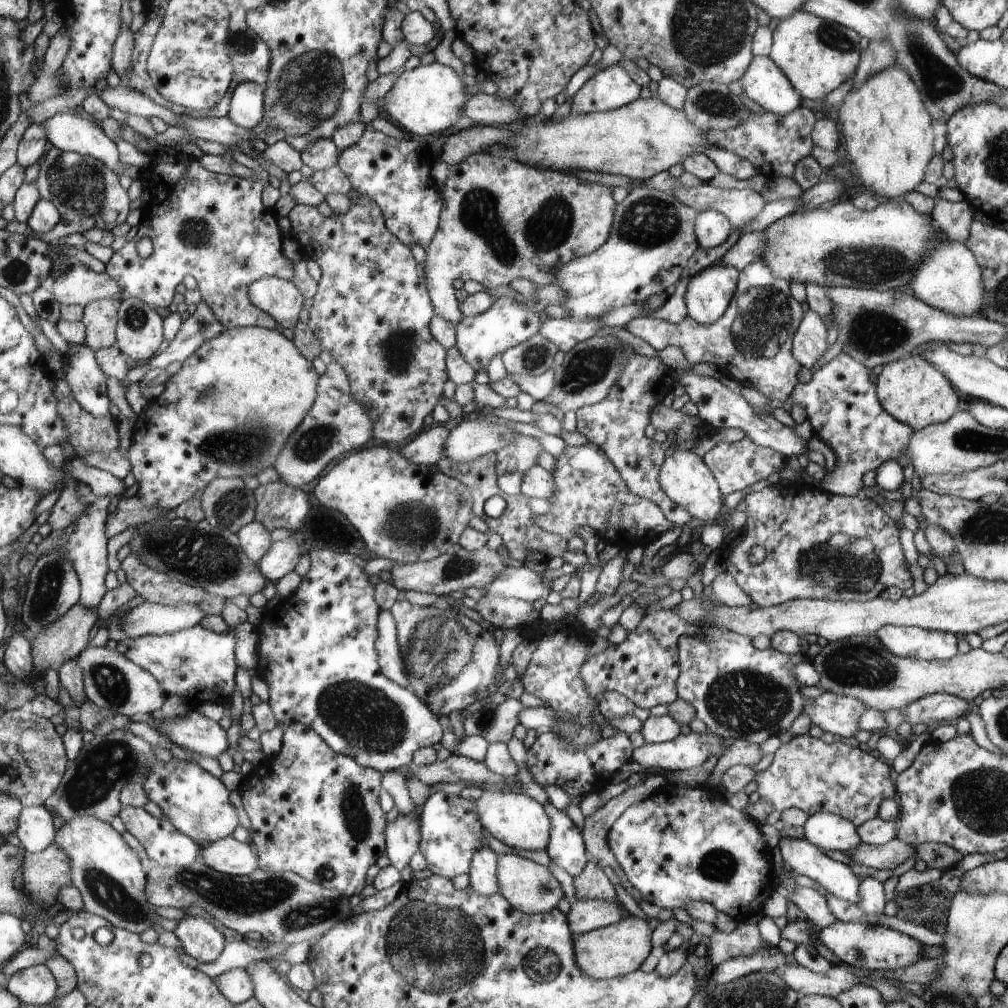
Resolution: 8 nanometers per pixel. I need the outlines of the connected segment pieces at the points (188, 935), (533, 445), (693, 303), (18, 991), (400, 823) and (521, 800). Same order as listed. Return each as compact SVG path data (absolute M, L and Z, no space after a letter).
M189 914L170 932L180 940L184 953L204 964L215 962L228 942L212 922Z
M518 436L508 446L496 451L497 476L516 471L526 471L537 465L537 458L543 446L532 436Z
M710 266L690 278L684 300L687 317L704 326L725 316L737 294L740 272L734 266Z
M45 964L20 968L9 981L8 988L22 1000L22 1003L44 1005L56 997L56 980Z
M420 806L416 812L398 814L389 828L385 830L385 843L388 845L386 855L389 862L402 872L410 866L412 856L419 850L421 840Z
M501 791L477 792L475 799L477 809L473 813L476 812L480 816L485 831L502 844L517 850L548 850L552 820L546 814L545 807L536 799L525 794L504 794Z

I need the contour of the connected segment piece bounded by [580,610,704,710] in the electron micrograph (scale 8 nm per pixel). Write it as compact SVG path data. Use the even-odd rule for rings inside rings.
M652 610L620 644L606 648L590 657L580 668L580 676L587 685L586 691L594 698L605 691L626 695L634 707L651 710L657 705L672 704L676 696L677 680L681 676L680 636L704 636L702 628L684 622L671 610Z

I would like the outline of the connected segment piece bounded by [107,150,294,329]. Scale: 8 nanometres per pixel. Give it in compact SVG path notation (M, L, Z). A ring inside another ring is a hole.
M140 150L150 156L151 162L141 170L148 206L143 210L139 230L107 264L107 274L116 280L122 290L122 301L126 298L138 298L149 306L166 308L173 302L176 287L183 282L186 275L191 275L198 282L198 290L202 300L206 302L214 316L224 329L256 326L264 329L276 329L276 322L268 314L252 306L248 288L252 282L260 278L277 277L283 280L294 280L292 262L282 256L282 234L278 230L278 218L274 208L266 208L262 204L262 190L269 184L270 174L259 169L248 178L216 174L206 170L198 162L198 158L178 158L174 162L157 162L153 154ZM148 237L154 245L154 252L148 258L138 254L137 243L141 238Z

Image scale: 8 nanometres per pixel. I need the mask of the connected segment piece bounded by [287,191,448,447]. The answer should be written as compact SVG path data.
M356 191L350 192L349 198L352 206L350 206L350 210L346 214L322 216L316 207L298 204L287 215L292 223L292 230L289 235L300 243L302 258L307 262L310 260L315 261L322 270L322 278L318 282L318 292L314 294L313 304L310 310L308 310L310 320L308 320L307 326L320 338L323 350L327 350L332 354L333 362L338 362L344 368L346 375L349 376L354 398L365 407L369 418L374 422L374 440L379 444L386 444L388 446L404 446L404 438L420 432L420 428L424 424L424 418L428 414L432 414L436 402L444 396L442 386L444 386L444 380L446 380L446 368L448 367L448 362L446 361L448 361L448 358L446 357L446 350L434 338L431 330L431 322L436 316L436 312L433 308L432 296L429 295L428 277L425 275L424 267L414 260L410 248L389 230L381 208L373 200Z

